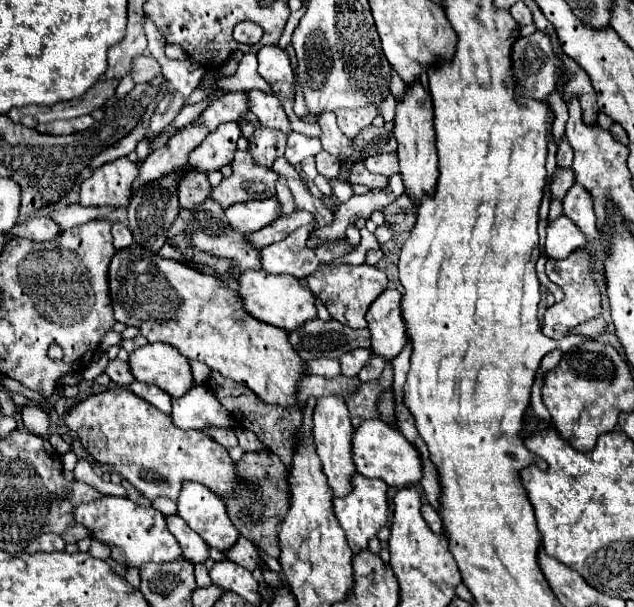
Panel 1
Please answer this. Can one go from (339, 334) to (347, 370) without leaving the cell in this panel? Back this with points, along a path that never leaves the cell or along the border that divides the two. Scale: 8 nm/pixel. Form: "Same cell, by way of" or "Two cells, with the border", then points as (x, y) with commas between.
Two cells, with the border (339, 358), (345, 355), (345, 353), (352, 351), (353, 349), (370, 349)

